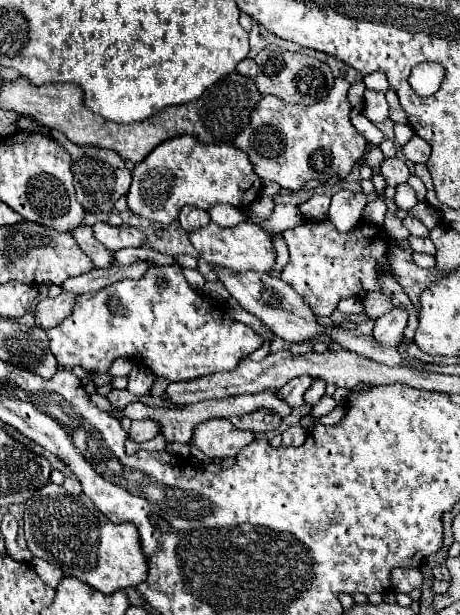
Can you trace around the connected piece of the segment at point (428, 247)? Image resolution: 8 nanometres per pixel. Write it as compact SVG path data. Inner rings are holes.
M410 235L408 241L410 241L410 247L414 251L418 251L418 253L428 253L428 255L436 253L436 247L434 247L434 243L430 239L420 239L420 237L412 237Z

